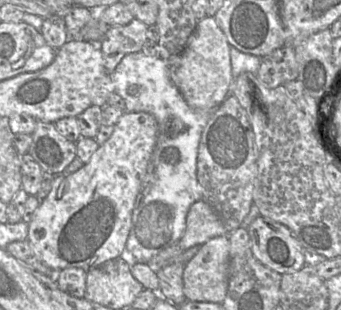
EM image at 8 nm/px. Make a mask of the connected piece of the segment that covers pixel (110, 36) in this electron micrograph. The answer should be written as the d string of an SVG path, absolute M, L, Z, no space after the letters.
M134 18L130 23L126 25L110 26L100 42L92 42L99 45L103 55L105 68L109 74L113 73L125 55L141 51L143 45L147 41L147 29L148 26L145 23Z

